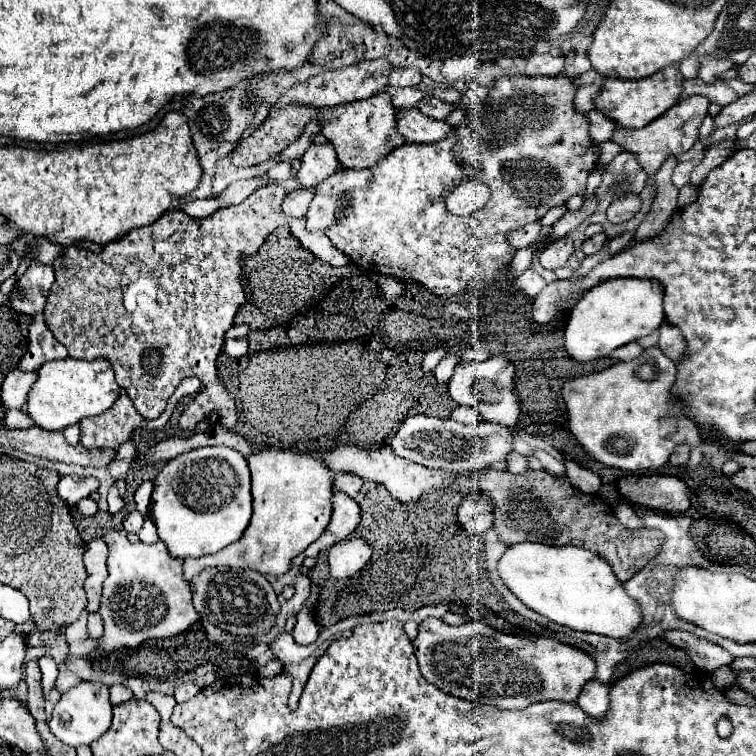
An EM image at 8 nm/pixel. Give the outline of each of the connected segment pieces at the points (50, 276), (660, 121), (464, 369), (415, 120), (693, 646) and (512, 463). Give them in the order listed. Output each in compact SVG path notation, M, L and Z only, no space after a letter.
M31 263L29 269L25 271L23 277L17 281L17 289L23 293L23 299L11 297L9 303L17 313L23 315L37 315L43 311L49 289L55 281L55 273L51 265L41 265L41 263Z
M691 95L687 99L679 99L673 107L669 107L663 115L653 119L643 129L623 129L623 127L617 127L613 131L611 141L617 143L623 151L633 153L635 159L639 161L639 165L643 167L643 171L647 173L647 177L653 179L657 175L657 167L669 155L689 151L695 145L695 141L699 137L699 125L703 121L703 117L707 115L707 107L709 107L709 99L701 97L701 95Z
M491 357L483 363L469 363L457 365L455 373L449 381L449 395L457 405L475 407L485 421L501 423L505 427L515 427L519 419L519 405L517 397L513 395L513 375L515 367L505 357Z
M419 109L399 111L397 113L397 129L405 137L407 143L435 143L445 139L453 127L447 121L437 121L423 115Z
M665 631L665 639L671 645L687 651L687 655L691 655L693 663L699 669L705 669L711 673L733 661L731 653L727 653L723 647L711 641L705 641L693 633L687 633L687 631Z
M513 451L513 453L507 457L507 471L511 471L511 473L523 473L523 471L527 471L527 469L529 469L529 463L527 463L527 457L525 457L525 455Z

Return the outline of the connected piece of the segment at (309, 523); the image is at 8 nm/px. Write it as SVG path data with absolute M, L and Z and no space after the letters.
M261 449L255 455L247 457L251 479L253 479L253 517L249 527L245 529L243 537L223 551L199 559L183 559L183 579L193 579L203 571L203 567L219 567L219 565L229 565L229 567L249 567L259 573L269 573L269 575L281 575L285 573L291 565L291 557L299 555L311 541L319 539L321 533L325 531L327 523L331 521L331 511L333 511L333 471L325 465L325 461L319 455L313 453L303 453L295 449Z

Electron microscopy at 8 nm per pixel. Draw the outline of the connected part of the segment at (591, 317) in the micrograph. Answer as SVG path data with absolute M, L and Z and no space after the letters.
M617 277L589 289L571 309L565 325L565 349L577 361L607 357L613 349L651 335L663 323L663 285L659 281Z

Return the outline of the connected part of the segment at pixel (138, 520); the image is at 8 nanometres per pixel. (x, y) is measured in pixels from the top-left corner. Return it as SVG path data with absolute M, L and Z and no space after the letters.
M131 513L131 515L127 515L127 519L125 519L125 523L123 523L123 527L125 527L127 533L139 533L139 531L141 531L141 525L143 525L141 513Z

